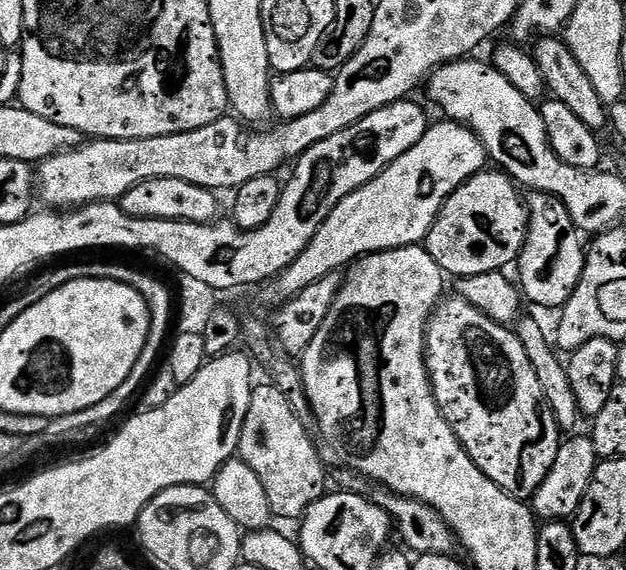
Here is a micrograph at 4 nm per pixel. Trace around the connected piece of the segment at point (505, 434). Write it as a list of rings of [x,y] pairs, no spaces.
[[[456,294],[450,296],[450,300],[449,297],[442,299],[437,309],[434,310],[429,325],[425,327],[425,365],[429,371],[433,397],[443,418],[451,426],[451,430],[457,435],[459,442],[465,447],[465,452],[475,462],[475,466],[479,466],[479,470],[483,470],[483,474],[487,478],[491,478],[491,482],[498,484],[508,496],[513,496],[516,500],[528,501],[539,490],[543,478],[547,478],[551,466],[555,466],[555,458],[563,443],[563,432],[557,425],[556,416],[552,412],[551,406],[545,400],[543,388],[539,384],[538,375],[535,374],[535,368],[531,366],[527,351],[523,348],[523,343],[520,342],[514,329],[485,316],[483,310],[471,306],[471,302],[467,302],[463,297]]]

